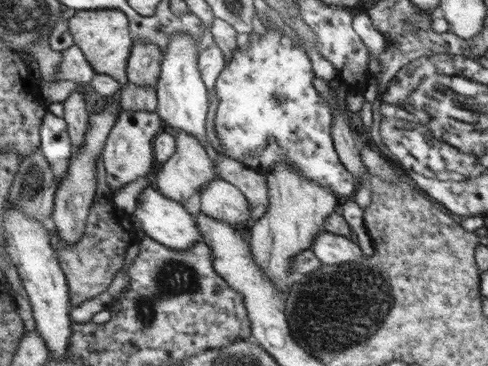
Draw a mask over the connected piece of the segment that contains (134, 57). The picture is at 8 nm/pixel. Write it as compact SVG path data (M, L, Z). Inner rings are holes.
M134 40L133 52L129 58L127 74L129 81L137 86L149 86L155 89L161 74L162 50L147 40L147 44Z

